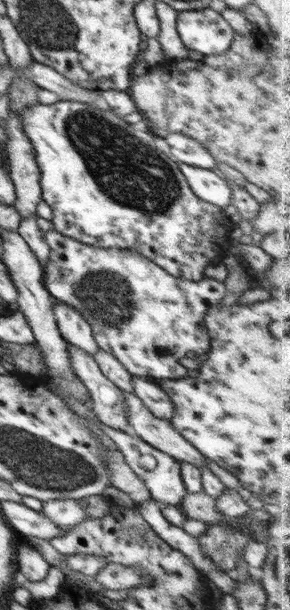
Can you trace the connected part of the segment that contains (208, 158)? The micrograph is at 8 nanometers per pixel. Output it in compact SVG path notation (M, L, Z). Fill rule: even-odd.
M169 133L165 137L171 155L178 163L186 163L193 167L202 167L203 169L213 169L216 167L216 161L209 151L199 141L188 137L183 133Z

